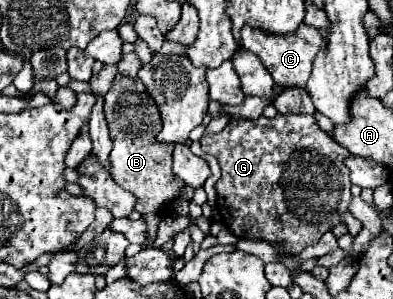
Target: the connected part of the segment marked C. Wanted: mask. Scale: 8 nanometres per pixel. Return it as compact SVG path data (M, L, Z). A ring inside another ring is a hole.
M302 24L298 28L298 32L292 34L292 36L264 34L260 30L254 30L250 26L244 26L244 30L242 30L242 46L246 50L254 52L264 62L264 66L268 68L268 72L272 74L272 78L274 78L274 82L278 86L304 90L306 88L306 82L308 82L308 76L310 76L310 70L312 70L312 60L316 58L316 54L320 50L326 50L326 40L320 34L320 30L310 28L306 24Z

